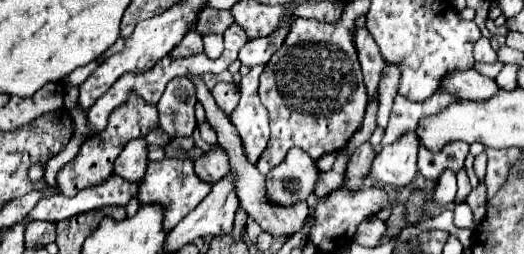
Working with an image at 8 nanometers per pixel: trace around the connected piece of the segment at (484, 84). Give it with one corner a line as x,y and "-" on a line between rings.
475,68
447,72
441,78
439,90
445,90
461,100
487,100
499,92
499,88
495,88
495,80
479,74

